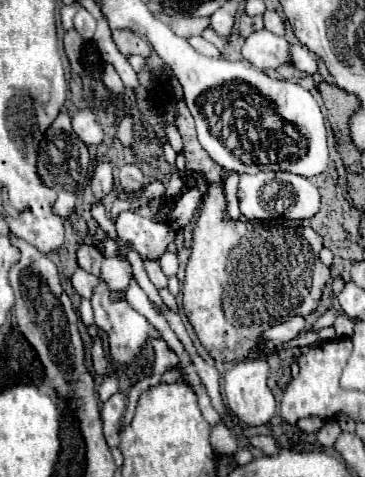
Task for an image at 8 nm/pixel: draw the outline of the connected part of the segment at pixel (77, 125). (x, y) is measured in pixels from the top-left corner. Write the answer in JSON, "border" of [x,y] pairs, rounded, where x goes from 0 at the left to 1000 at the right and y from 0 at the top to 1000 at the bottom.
{"border":[[[219,231],[203,247],[197,247],[197,268],[203,281],[236,302],[236,306],[258,306],[268,298],[279,298],[285,281],[279,281],[279,264],[263,252],[263,239],[252,231]]]}

